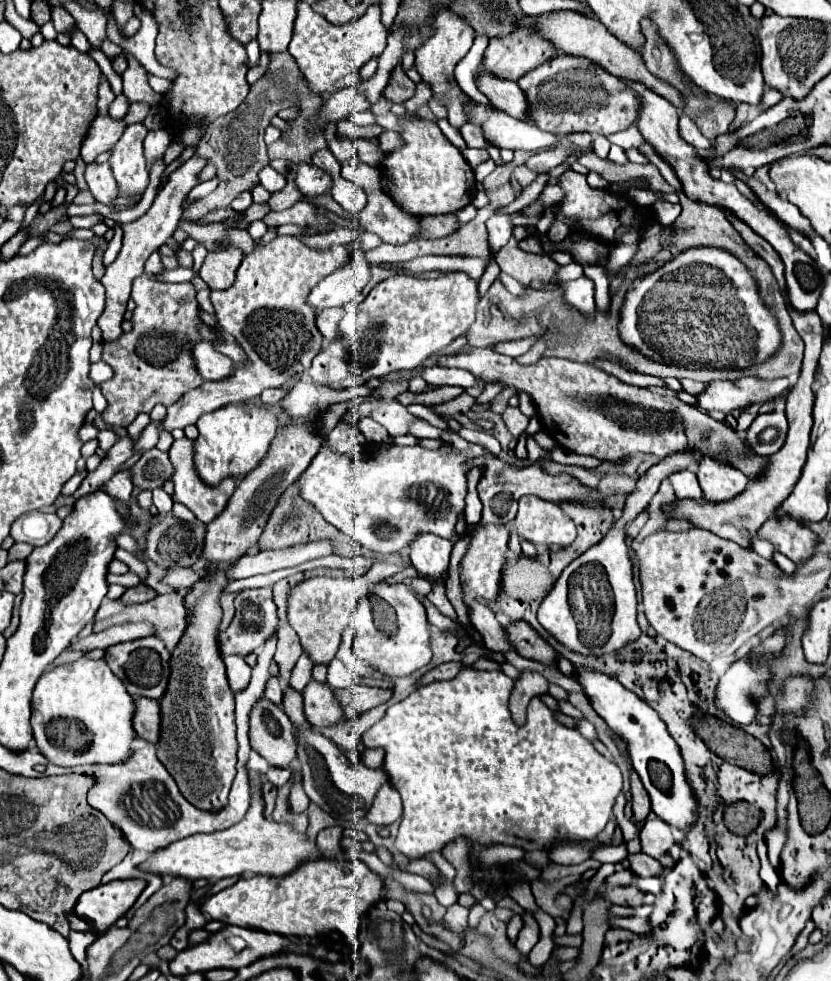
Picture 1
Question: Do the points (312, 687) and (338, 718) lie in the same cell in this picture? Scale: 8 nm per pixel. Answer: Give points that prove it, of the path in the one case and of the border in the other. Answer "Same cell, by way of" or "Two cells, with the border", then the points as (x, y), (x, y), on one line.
Same cell, by way of (322, 702)

